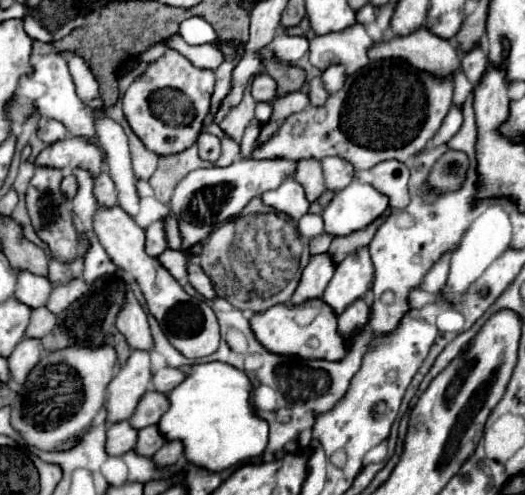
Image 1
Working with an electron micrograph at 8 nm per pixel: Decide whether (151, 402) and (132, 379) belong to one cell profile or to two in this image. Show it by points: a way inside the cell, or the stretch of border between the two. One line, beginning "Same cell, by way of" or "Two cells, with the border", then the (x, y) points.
Two cells, with the border (129, 422), (130, 417), (133, 417), (134, 411), (136, 411), (138, 403), (142, 400), (142, 397), (144, 397), (144, 395), (149, 390), (152, 389)

